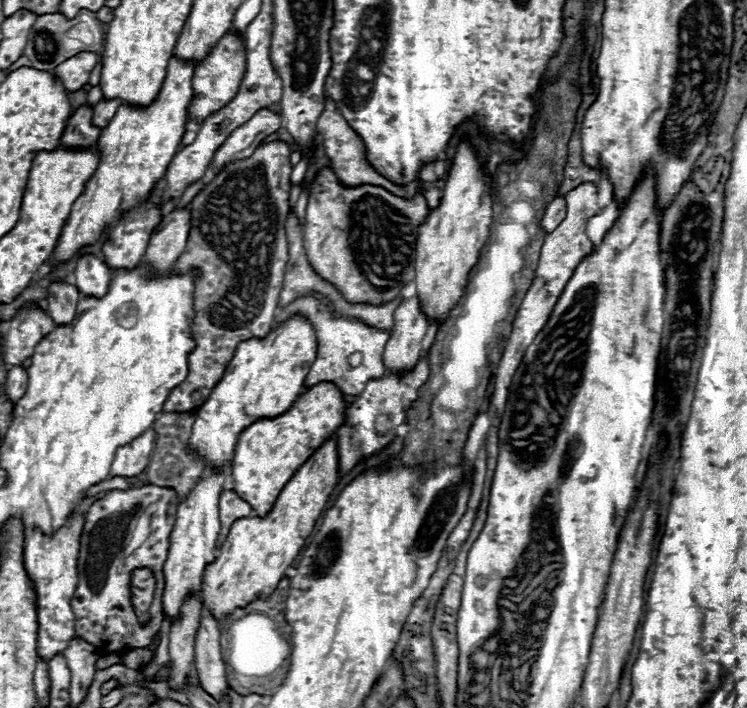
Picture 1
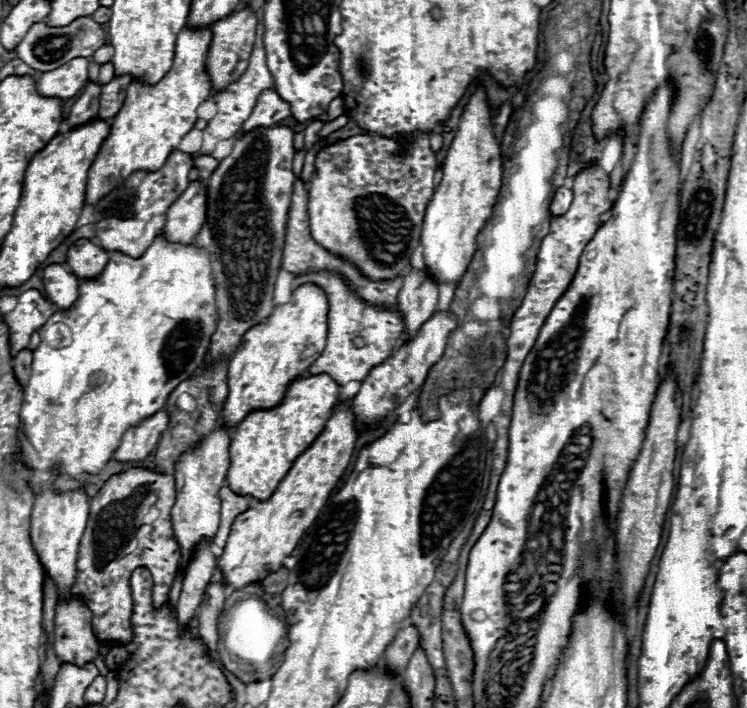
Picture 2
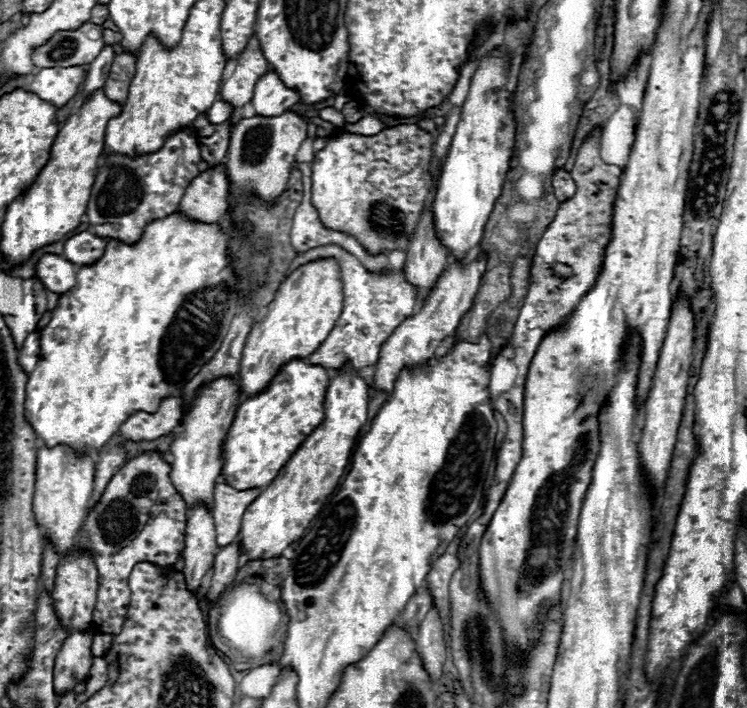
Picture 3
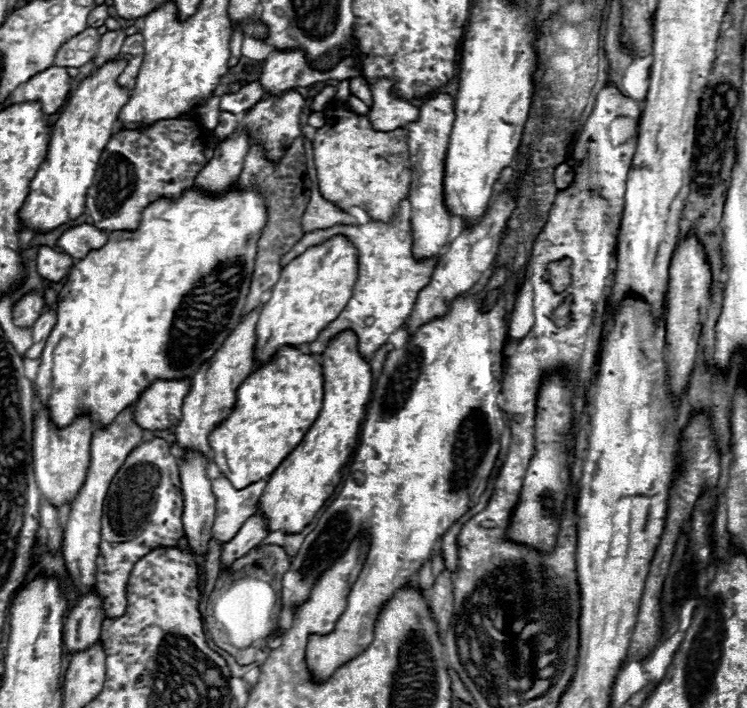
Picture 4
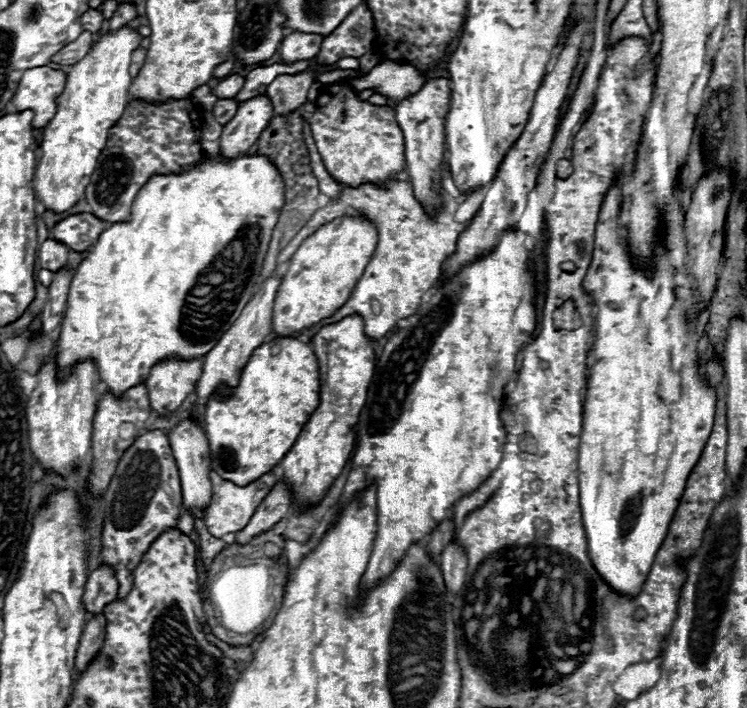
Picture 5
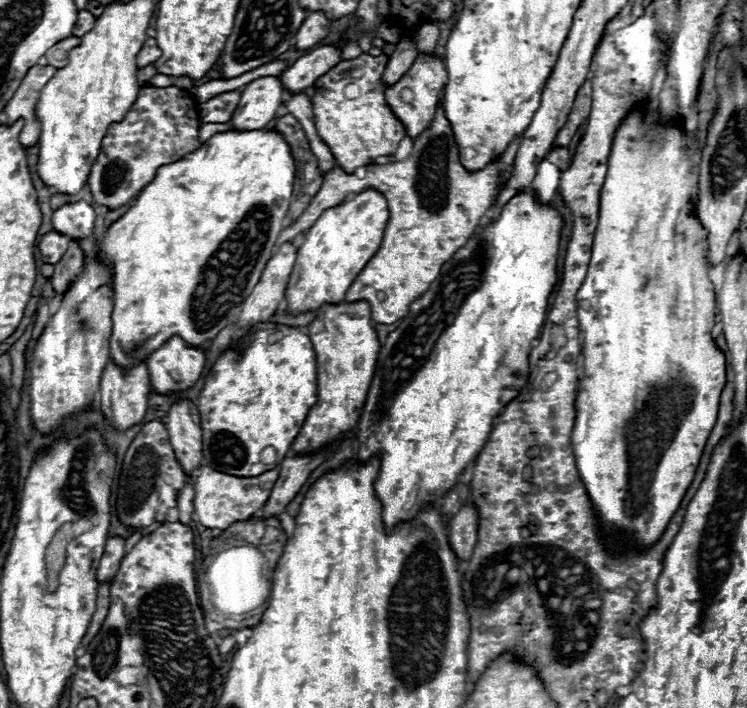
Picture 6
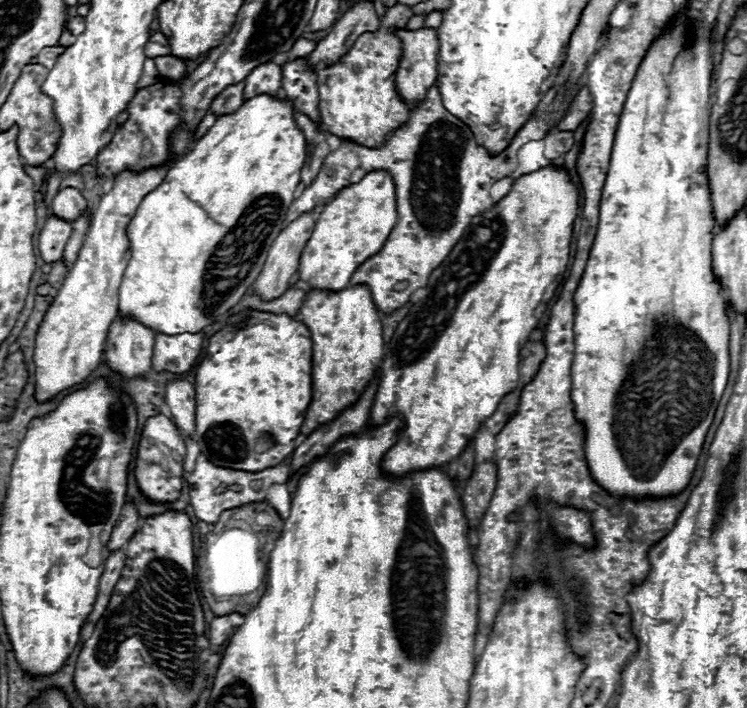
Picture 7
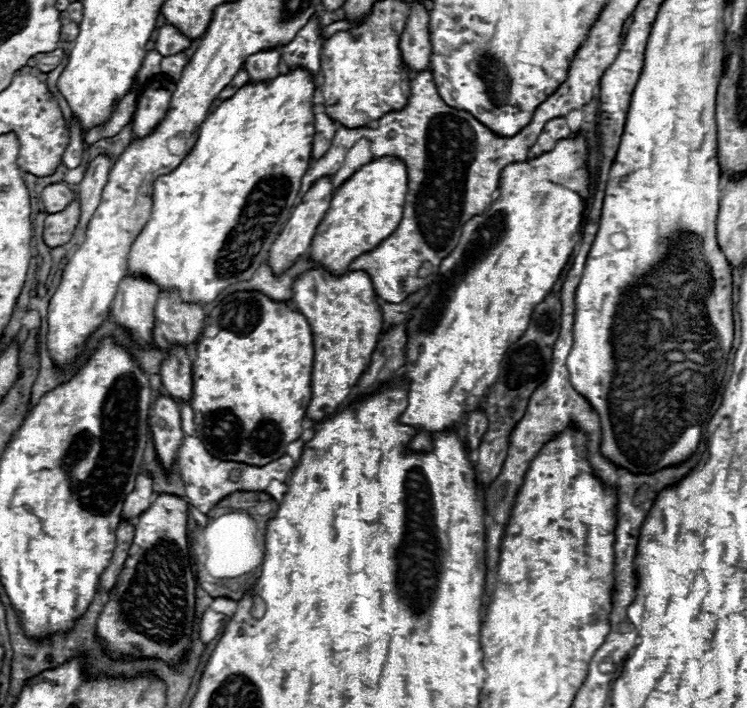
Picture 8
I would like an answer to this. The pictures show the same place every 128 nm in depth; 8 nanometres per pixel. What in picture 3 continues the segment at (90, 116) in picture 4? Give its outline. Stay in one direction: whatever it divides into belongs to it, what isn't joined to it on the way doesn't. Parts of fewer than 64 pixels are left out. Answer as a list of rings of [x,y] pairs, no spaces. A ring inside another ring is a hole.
[[[100,88],[84,100],[76,114],[68,116],[60,132],[56,134],[50,150],[50,160],[38,174],[36,182],[26,190],[22,198],[18,198],[6,210],[2,222],[2,254],[8,262],[22,264],[38,248],[58,242],[64,234],[80,226],[86,204],[90,200],[90,190],[98,168],[98,156],[104,148],[106,126],[120,112],[122,104],[110,100],[104,94],[104,88]]]

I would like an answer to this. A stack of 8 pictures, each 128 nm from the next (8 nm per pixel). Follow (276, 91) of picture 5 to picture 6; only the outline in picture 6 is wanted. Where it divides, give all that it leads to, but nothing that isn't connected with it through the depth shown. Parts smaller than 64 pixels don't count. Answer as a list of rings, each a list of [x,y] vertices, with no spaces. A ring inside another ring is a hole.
[[[326,44],[306,52],[280,76],[284,90],[302,92],[302,88],[310,88],[340,60],[342,60],[342,48],[338,44]]]

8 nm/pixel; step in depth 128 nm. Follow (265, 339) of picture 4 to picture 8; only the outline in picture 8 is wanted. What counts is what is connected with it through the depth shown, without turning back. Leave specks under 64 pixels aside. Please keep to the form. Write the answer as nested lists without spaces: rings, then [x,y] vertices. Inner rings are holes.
[[[382,156],[364,164],[334,192],[330,208],[312,238],[310,258],[324,268],[330,268],[330,272],[346,272],[350,260],[372,250],[398,228],[406,192],[408,170],[400,158]]]

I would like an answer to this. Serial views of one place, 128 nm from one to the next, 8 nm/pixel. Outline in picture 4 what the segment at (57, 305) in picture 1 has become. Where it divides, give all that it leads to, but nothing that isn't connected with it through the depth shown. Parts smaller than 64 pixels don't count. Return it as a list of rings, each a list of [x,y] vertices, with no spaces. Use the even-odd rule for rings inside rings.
[[[40,246],[36,256],[36,270],[50,282],[58,282],[72,270],[72,258],[66,252],[58,252],[50,246]]]

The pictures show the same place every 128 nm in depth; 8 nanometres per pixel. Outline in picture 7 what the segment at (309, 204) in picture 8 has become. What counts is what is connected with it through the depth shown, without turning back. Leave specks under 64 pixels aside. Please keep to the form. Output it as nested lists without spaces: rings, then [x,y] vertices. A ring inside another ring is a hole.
[[[310,210],[310,212],[304,212],[302,216],[298,216],[294,222],[290,222],[280,234],[278,238],[274,240],[274,244],[270,246],[270,252],[268,252],[268,258],[264,262],[264,268],[262,272],[258,274],[258,280],[254,284],[254,290],[266,298],[266,300],[274,300],[278,296],[282,296],[290,284],[290,278],[292,274],[298,270],[298,262],[300,262],[300,256],[302,256],[302,250],[314,230],[314,224],[316,224],[316,218],[318,218],[318,212],[316,210]]]

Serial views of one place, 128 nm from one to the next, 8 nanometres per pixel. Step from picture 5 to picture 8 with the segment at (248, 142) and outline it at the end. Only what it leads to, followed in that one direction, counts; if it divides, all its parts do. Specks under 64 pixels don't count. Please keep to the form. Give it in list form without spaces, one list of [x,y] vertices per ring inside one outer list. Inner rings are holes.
[[[278,48],[260,50],[248,56],[244,68],[250,74],[250,80],[270,80],[270,76],[278,76],[280,66],[280,52]]]

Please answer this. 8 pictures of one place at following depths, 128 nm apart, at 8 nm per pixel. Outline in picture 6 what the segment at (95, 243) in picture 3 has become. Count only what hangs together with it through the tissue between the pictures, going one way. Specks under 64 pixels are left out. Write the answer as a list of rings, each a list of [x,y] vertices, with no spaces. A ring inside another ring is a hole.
[[[84,200],[74,204],[64,204],[52,212],[52,224],[58,232],[66,232],[70,238],[86,238],[94,234],[96,212]]]

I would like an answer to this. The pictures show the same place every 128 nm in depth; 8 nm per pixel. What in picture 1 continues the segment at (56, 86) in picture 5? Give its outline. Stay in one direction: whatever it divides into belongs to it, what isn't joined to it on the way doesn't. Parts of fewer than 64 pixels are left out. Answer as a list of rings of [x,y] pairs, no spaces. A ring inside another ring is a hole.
[[[80,52],[78,56],[72,56],[64,64],[52,70],[52,76],[56,76],[66,92],[76,92],[84,84],[88,84],[90,72],[96,66],[96,52]]]

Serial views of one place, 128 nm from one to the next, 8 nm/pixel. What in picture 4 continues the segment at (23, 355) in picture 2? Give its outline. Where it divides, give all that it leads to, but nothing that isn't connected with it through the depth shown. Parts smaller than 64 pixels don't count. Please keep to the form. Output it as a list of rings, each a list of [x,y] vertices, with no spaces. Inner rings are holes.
[[[56,306],[46,308],[40,314],[40,318],[34,322],[34,326],[32,326],[32,348],[28,348],[24,358],[38,358],[42,354],[44,342],[50,336],[54,324],[56,324]]]

